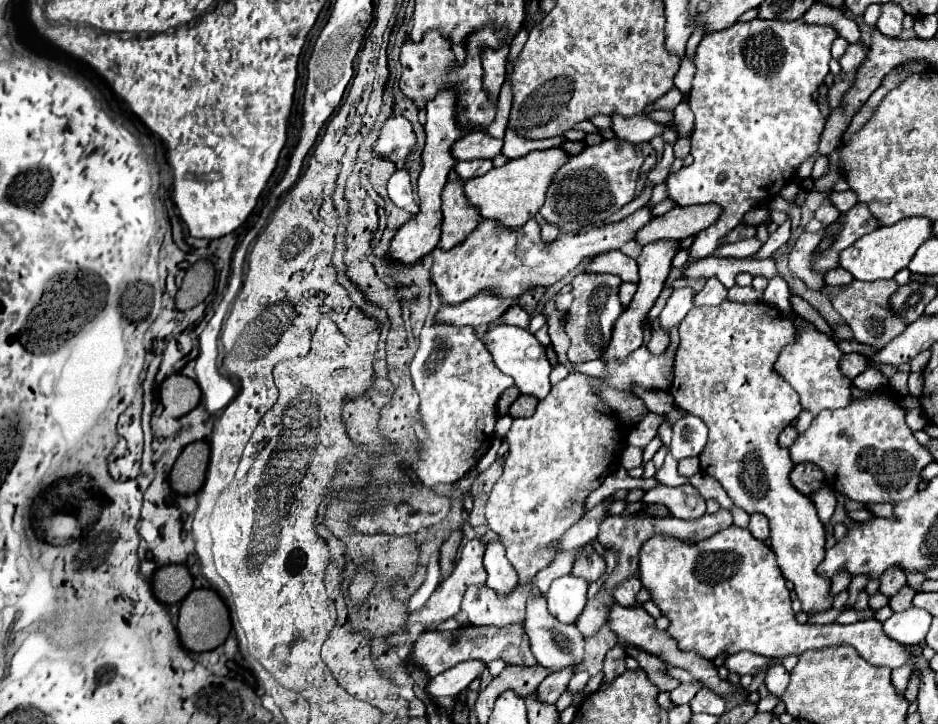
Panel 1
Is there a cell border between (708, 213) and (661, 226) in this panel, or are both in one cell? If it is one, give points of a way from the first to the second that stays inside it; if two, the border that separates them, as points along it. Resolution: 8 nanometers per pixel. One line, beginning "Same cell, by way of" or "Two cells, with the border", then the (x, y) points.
Same cell, by way of (684, 216)

